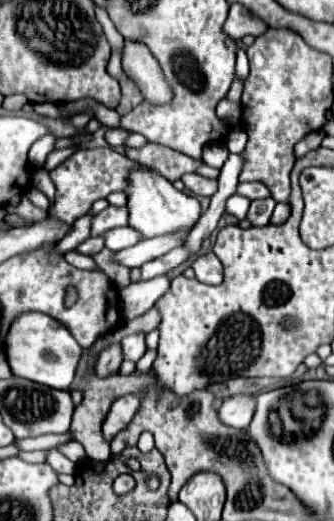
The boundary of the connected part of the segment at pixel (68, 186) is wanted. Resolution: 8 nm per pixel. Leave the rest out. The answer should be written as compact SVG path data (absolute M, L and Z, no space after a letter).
M80 148L80 150L76 150L68 160L64 160L58 168L54 168L50 172L50 178L56 186L56 198L50 208L50 214L54 214L56 218L60 218L64 222L74 224L80 216L84 216L90 210L90 206L96 200L106 198L112 192L124 192L130 184L130 172L140 170L140 168L144 168L144 166L126 158L124 154L120 154L112 148L94 148L94 150Z

